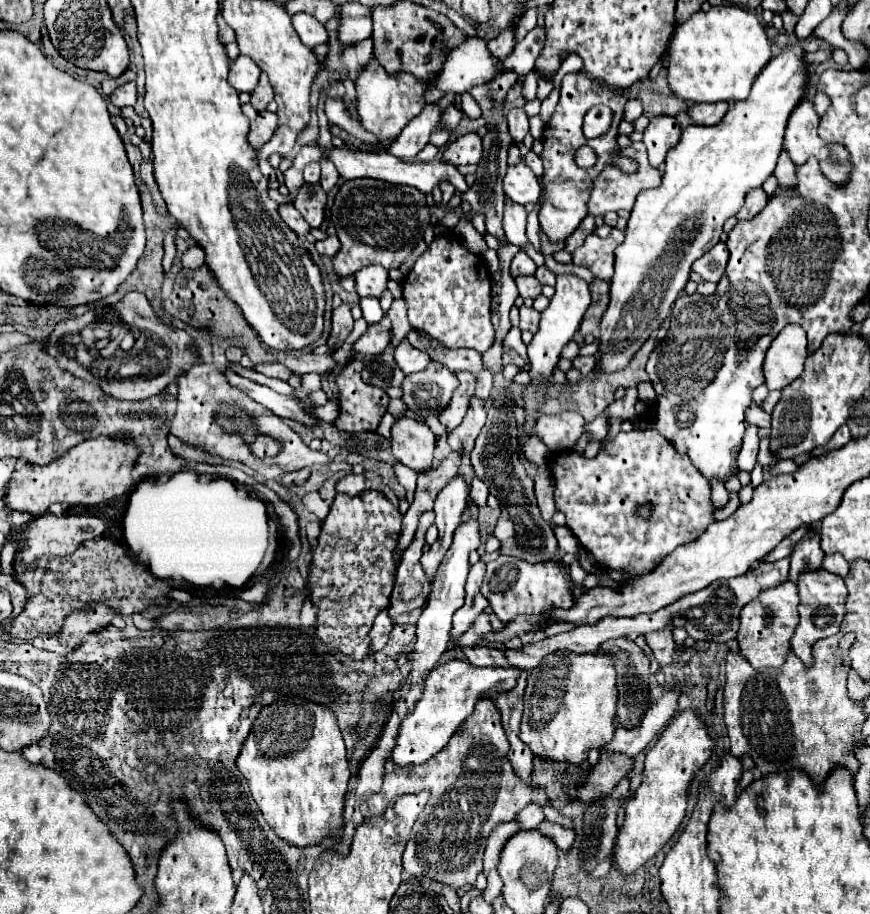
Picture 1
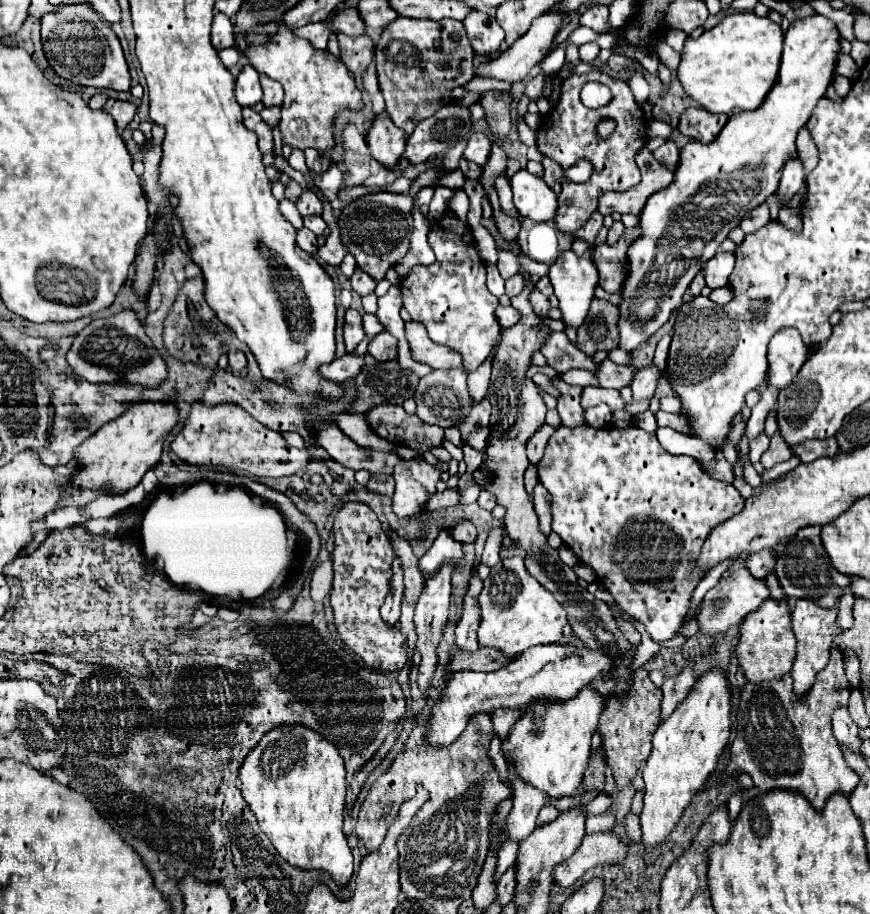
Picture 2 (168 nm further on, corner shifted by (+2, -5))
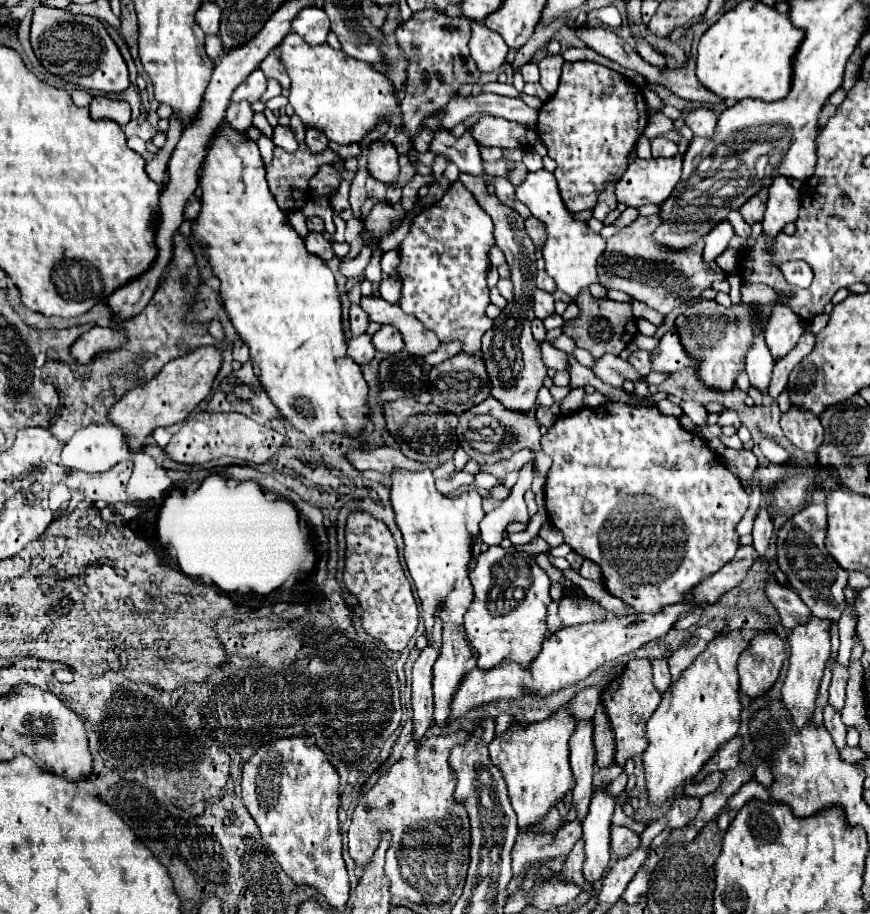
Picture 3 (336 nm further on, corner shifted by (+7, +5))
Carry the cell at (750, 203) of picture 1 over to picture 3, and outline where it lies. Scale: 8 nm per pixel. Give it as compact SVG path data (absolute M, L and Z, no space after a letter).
M761 191L761 193L753 195L753 197L741 207L739 213L743 215L743 219L745 219L747 223L755 223L755 221L761 221L761 219L763 219L763 213L765 213L765 201L767 201L765 193L767 193L767 191Z

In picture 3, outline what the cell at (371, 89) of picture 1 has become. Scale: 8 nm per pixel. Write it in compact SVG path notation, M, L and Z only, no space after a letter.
M387 139L373 141L367 147L367 169L369 173L385 185L393 185L399 175L395 145Z

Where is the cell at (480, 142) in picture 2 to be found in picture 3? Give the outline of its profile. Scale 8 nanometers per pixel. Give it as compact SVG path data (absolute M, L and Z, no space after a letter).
M481 117L469 133L477 141L479 147L501 147L501 149L513 149L513 147L525 147L525 125L507 121L501 117Z

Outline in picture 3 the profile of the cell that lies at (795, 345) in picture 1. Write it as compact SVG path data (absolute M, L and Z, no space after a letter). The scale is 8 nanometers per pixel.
M777 305L765 329L765 343L771 349L773 359L785 357L797 345L801 333L803 333L801 319L789 307Z

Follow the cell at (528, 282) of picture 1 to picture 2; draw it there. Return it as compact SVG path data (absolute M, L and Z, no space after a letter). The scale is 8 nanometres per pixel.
M534 291L534 293L530 295L530 303L532 303L532 307L534 307L534 313L536 313L540 319L546 319L546 317L548 317L548 313L550 313L550 301L548 301L548 297L544 297L542 293Z

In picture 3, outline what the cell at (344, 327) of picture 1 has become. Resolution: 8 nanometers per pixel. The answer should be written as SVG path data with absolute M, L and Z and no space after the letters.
M351 305L349 325L351 325L351 335L353 335L353 337L365 333L365 329L367 329L367 325L369 325L369 319L367 319L367 313L365 313L359 305Z

